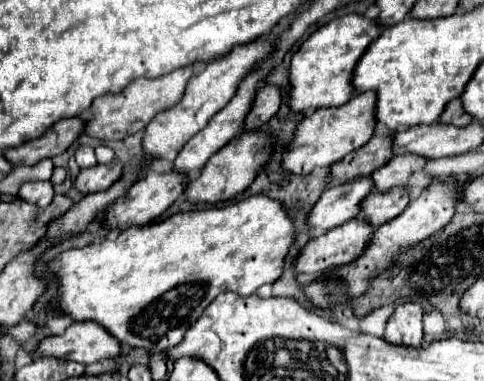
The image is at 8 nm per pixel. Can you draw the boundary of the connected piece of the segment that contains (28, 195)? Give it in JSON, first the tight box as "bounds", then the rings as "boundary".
{"bounds":[17,181,53,207],"boundary":[[[33,181],[33,183],[23,183],[17,193],[23,201],[33,203],[37,207],[47,207],[53,199],[53,185],[50,181]]]}

